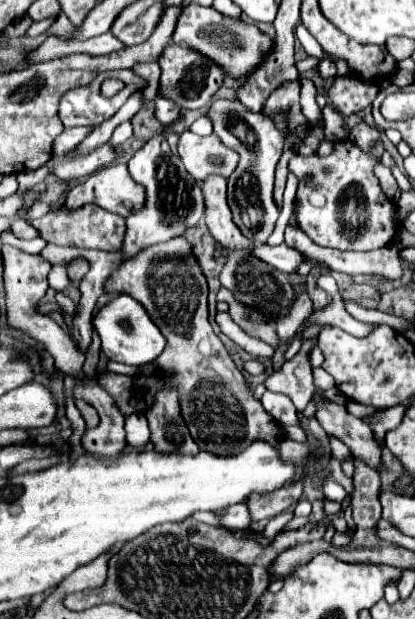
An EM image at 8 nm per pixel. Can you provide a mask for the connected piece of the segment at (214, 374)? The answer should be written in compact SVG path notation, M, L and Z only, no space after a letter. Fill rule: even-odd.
M177 237L153 245L143 249L139 257L123 261L105 283L105 291L135 297L167 339L163 353L155 359L157 371L153 375L117 375L109 371L99 375L99 385L113 397L125 417L147 413L153 407L155 393L171 387L179 393L181 415L201 449L211 447L219 455L237 455L253 441L267 441L279 447L285 437L279 423L253 397L245 377L209 325L207 281L185 239Z

